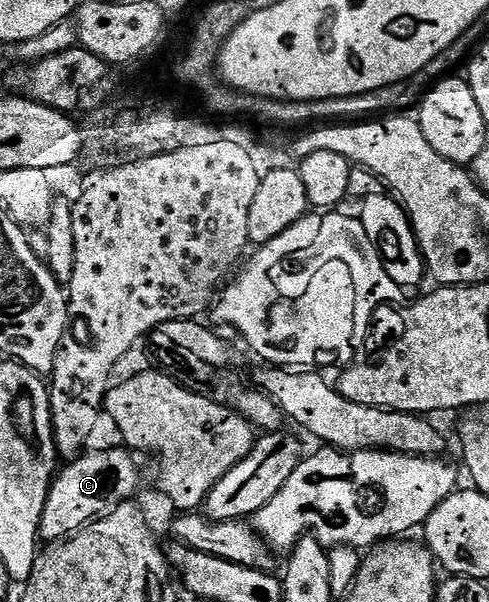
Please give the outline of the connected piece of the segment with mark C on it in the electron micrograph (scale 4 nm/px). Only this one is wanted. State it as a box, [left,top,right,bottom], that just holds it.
[40,449,140,543]

